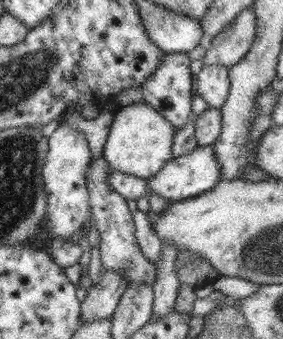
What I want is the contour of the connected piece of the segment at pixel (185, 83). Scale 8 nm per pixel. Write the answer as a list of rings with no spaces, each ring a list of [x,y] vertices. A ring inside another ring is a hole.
[[[188,52],[184,53],[165,53],[158,69],[143,81],[139,91],[142,93],[143,102],[154,110],[158,110],[174,127],[174,132],[184,128],[192,117],[192,74],[190,74],[190,59]]]

